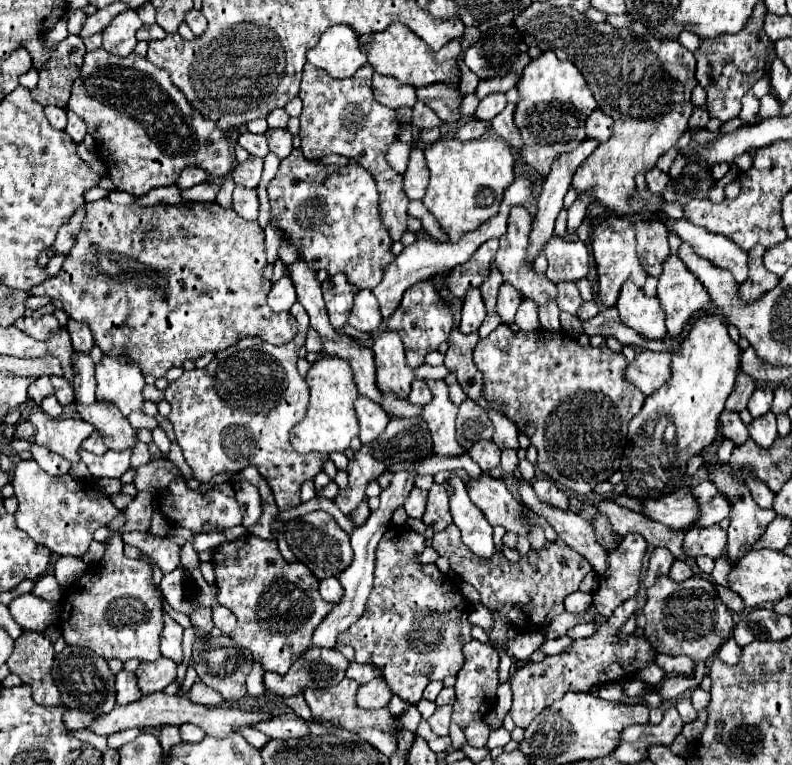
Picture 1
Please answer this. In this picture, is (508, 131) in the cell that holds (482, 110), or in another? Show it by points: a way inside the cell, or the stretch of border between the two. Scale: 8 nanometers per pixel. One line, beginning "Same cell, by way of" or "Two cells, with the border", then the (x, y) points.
Two cells, with the border (488, 122), (492, 121), (493, 118), (495, 118), (501, 112), (503, 112), (508, 103)

